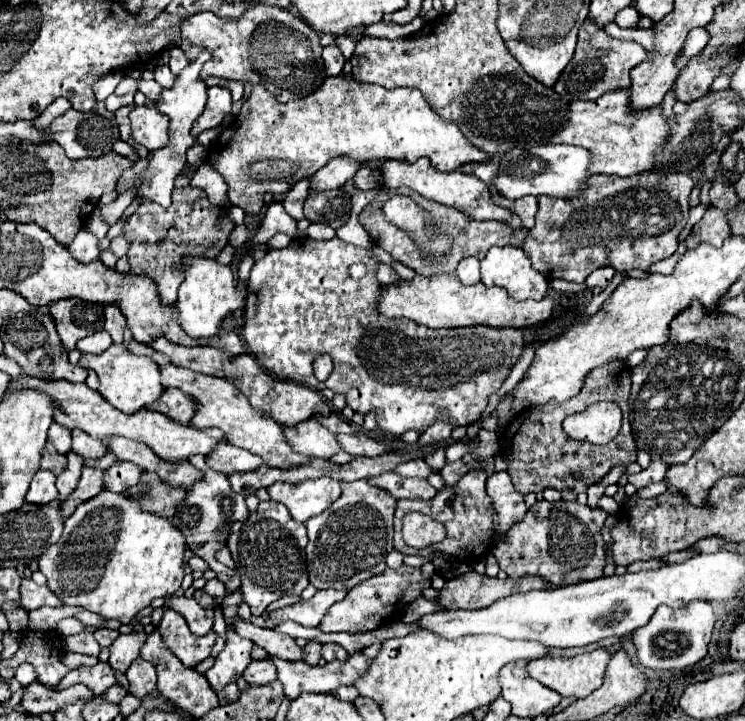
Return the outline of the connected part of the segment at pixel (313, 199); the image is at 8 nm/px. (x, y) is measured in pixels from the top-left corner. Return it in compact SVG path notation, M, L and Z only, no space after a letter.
M344 188L324 190L324 192L310 190L304 200L306 218L312 224L316 222L328 224L334 230L338 230L348 222L350 208L352 208L352 196Z

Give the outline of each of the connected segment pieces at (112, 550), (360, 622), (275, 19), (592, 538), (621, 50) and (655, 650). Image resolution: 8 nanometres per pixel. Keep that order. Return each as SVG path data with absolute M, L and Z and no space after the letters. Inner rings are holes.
M110 490L100 492L98 496L80 504L70 518L66 518L66 526L62 532L62 540L48 548L38 564L40 572L48 578L48 588L68 606L80 606L90 612L104 616L106 620L116 618L128 624L140 610L150 606L150 602L158 596L170 596L180 590L184 578L184 552L186 542L182 532L178 532L168 518L156 516L152 512L144 512L138 500L132 500L124 494L114 494Z
M400 566L398 570L386 568L382 574L376 574L366 582L360 582L352 590L348 590L346 598L330 608L330 612L322 618L322 624L318 628L322 632L348 632L348 634L376 630L382 624L386 624L388 618L394 620L394 616L398 616L398 612L402 612L404 606L422 596L422 590L428 586L430 578L424 578L420 568L412 566Z
M256 4L238 20L218 18L212 12L194 14L182 24L181 38L180 47L190 62L204 48L212 48L212 60L206 62L202 70L204 80L208 76L220 76L236 80L242 86L262 84L280 102L308 96L326 80L320 36L308 24L304 24L302 18L296 18L276 6Z
M538 500L530 506L526 518L516 522L508 532L506 540L492 548L494 558L508 576L518 578L524 574L538 574L556 586L576 584L580 580L594 580L602 576L606 566L606 548L602 540L602 526L606 522L606 512L600 508L590 508L580 502L546 502Z
M586 18L578 32L578 46L574 58L564 68L562 76L554 84L554 90L566 100L596 100L602 92L608 90L622 90L630 86L630 70L644 62L648 52L632 40L616 40L608 36L602 28L594 24L594 20ZM636 58L636 60L634 60ZM600 72L600 76L598 76Z
M694 602L686 608L670 608L670 606L658 606L650 622L642 628L636 628L632 632L632 640L638 650L638 662L648 668L688 668L700 662L708 652L708 642L714 630L714 612L710 602Z

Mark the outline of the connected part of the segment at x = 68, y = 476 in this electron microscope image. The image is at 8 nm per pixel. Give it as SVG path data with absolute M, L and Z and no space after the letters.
M68 452L68 466L66 470L56 478L56 488L58 488L58 498L60 500L66 500L66 496L70 496L76 486L78 486L78 480L80 480L80 474L82 474L82 466L84 466L84 458L78 456L76 452Z

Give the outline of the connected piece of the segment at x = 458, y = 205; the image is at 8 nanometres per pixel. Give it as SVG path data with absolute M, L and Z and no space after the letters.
M418 158L414 164L406 164L406 162L398 162L398 160L388 160L384 162L380 168L382 172L382 180L388 188L400 188L400 186L408 186L410 190L422 194L424 198L436 200L444 206L452 206L456 210L460 210L462 214L474 218L474 220L496 220L496 222L508 222L512 212L498 206L492 196L490 190L486 188L486 184L482 184L482 180L478 180L476 176L470 174L462 174L460 170L454 172L440 172L436 170L430 160L426 158Z

